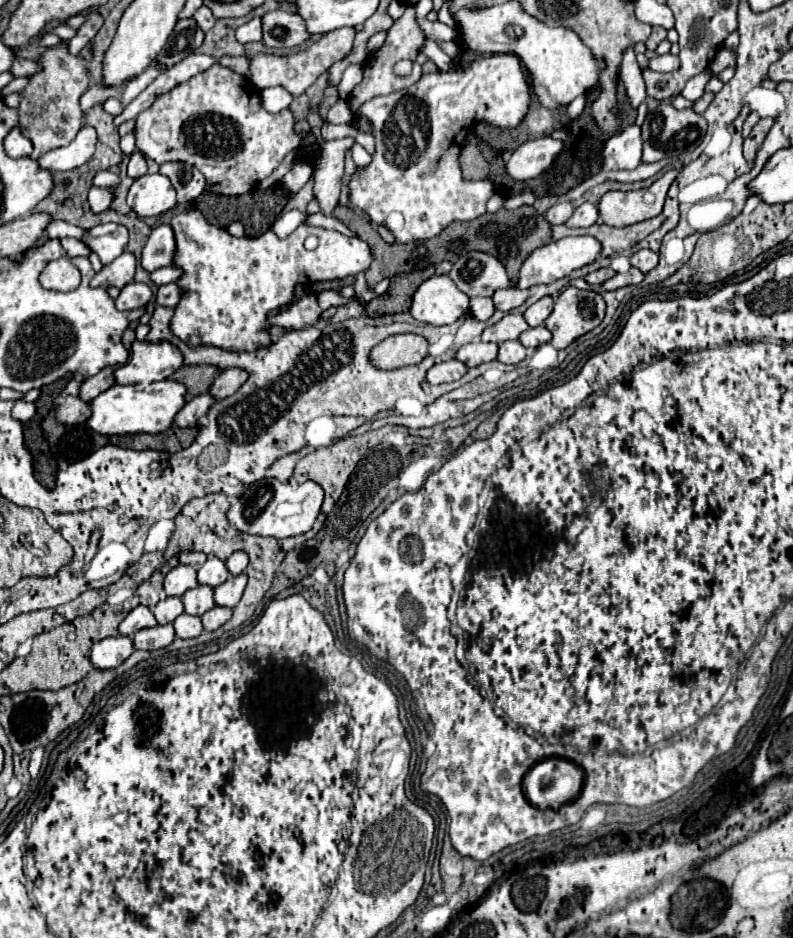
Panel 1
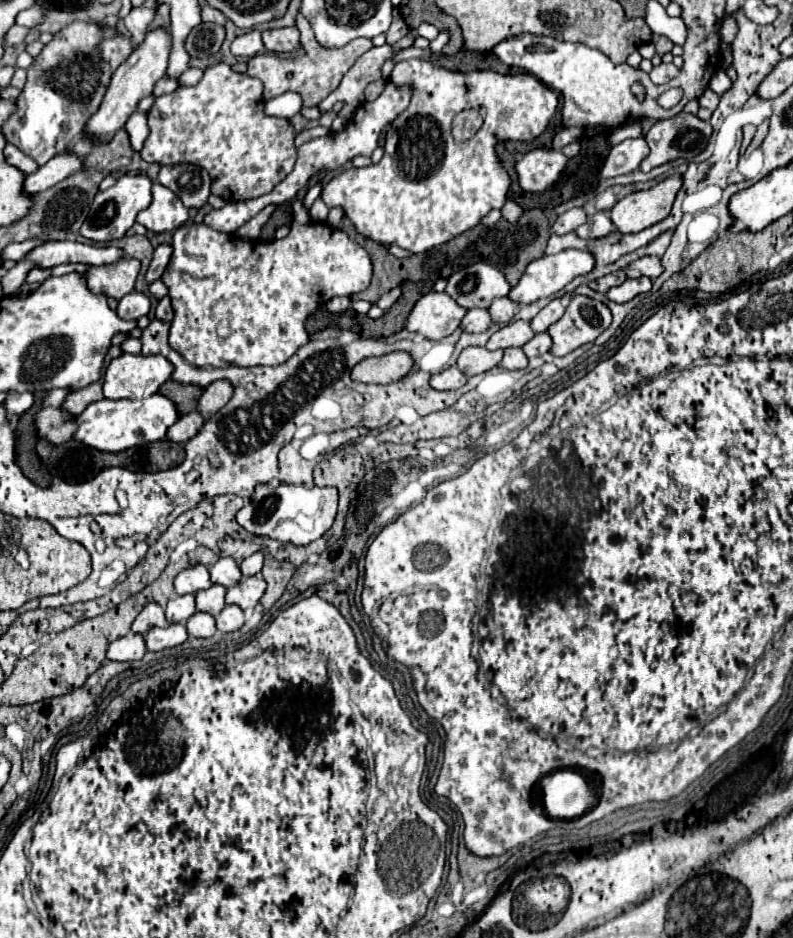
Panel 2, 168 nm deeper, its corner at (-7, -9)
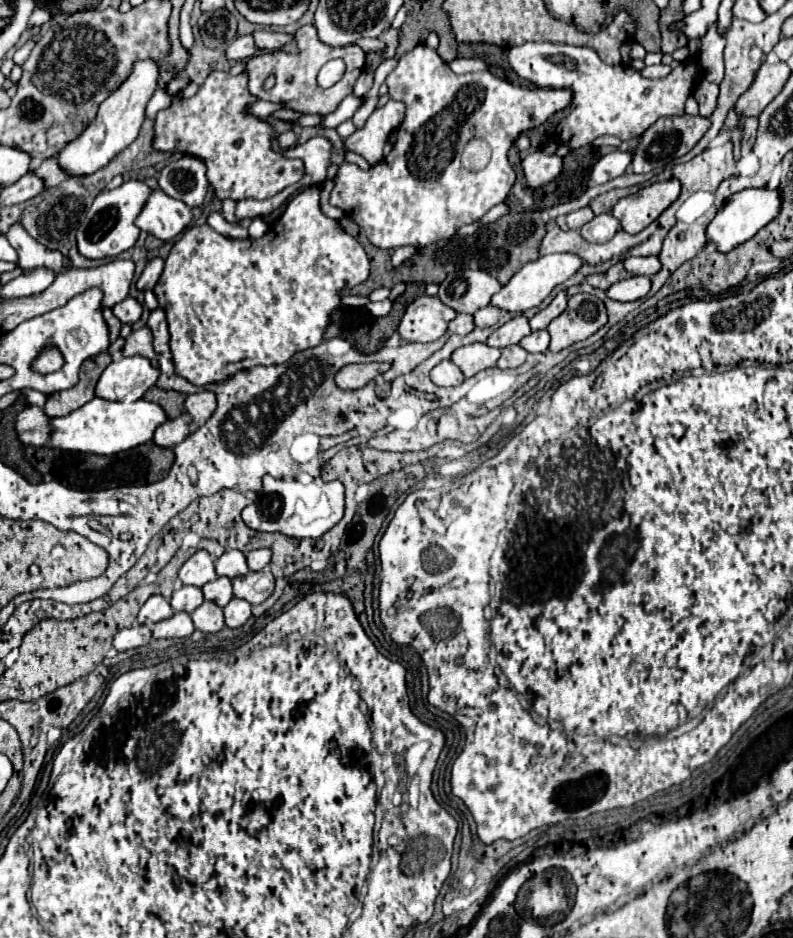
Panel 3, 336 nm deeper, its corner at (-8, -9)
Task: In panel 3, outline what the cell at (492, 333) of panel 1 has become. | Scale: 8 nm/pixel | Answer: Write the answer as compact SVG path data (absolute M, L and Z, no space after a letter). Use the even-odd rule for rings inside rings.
M524 315L520 317L514 317L512 321L504 323L502 327L498 327L490 337L488 337L488 345L490 347L508 347L512 343L520 343L520 339L524 339L526 335L530 335L530 325L528 325L528 319Z

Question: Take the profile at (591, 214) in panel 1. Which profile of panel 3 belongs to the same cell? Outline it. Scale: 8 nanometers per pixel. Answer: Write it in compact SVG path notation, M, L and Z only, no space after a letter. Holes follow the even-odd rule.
M602 213L602 215L596 215L592 221L588 221L586 225L582 225L580 235L592 243L604 243L604 241L610 241L618 229L620 229L620 223L616 221L616 217L612 213Z

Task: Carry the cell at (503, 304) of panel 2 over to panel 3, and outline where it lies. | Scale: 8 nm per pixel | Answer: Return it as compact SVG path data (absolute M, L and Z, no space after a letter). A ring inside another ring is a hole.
M486 305L484 309L474 313L474 323L478 327L492 327L498 323L498 319L502 317L502 309L494 307L494 305Z

